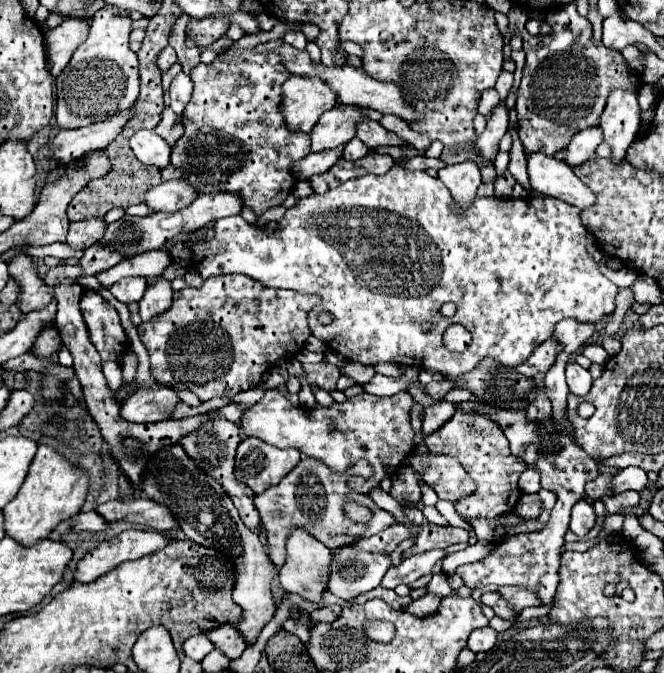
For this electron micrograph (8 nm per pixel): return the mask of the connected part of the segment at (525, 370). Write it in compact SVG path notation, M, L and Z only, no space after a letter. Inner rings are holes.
M549 338L549 340L543 342L539 348L535 348L535 352L533 352L523 364L519 364L515 370L517 370L521 376L537 378L537 376L545 374L545 372L551 368L551 364L555 362L555 356L559 354L559 350L561 350L561 346L559 346L553 338Z

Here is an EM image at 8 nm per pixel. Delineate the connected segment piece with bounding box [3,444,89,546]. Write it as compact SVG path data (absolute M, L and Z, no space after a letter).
M41 444L37 456L31 462L29 474L17 492L17 496L3 508L5 532L15 538L19 544L35 544L43 538L49 538L51 530L61 522L77 514L89 492L89 474L87 470L71 464L63 454L59 454L49 444Z

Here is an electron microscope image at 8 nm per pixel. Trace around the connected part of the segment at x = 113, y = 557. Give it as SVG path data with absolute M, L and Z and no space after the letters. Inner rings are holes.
M125 530L117 538L101 542L91 554L87 554L77 566L75 580L93 582L121 562L153 554L171 544L171 540L173 538L157 530Z

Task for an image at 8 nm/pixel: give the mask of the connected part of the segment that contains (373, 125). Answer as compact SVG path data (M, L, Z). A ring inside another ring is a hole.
M361 118L355 132L357 132L357 138L369 146L369 150L375 150L379 146L403 146L403 140L399 136L385 130L379 122L371 118Z

